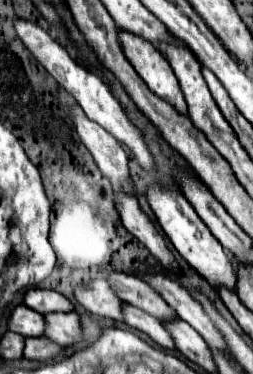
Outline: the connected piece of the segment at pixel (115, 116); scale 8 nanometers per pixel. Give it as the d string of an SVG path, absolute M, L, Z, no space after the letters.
M16 20L16 32L20 36L20 40L26 44L26 48L36 56L36 60L48 70L48 74L54 76L54 80L66 88L76 100L78 104L82 106L82 110L86 112L86 116L94 122L98 122L106 132L110 132L116 140L124 142L126 146L130 146L130 150L136 154L138 162L142 168L150 170L154 164L152 164L152 158L150 158L150 152L146 150L146 144L140 140L140 134L138 130L128 122L126 114L122 112L120 104L114 100L114 96L110 94L110 88L96 76L92 74L90 70L86 70L84 66L80 66L56 40L52 40L40 26L32 24L32 22L26 22L26 20Z

